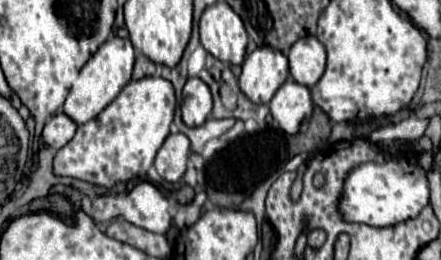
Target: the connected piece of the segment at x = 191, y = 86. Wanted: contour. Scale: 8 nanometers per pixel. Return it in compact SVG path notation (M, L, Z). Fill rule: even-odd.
M188 78L182 90L182 120L186 126L200 126L212 112L212 94L200 78Z

